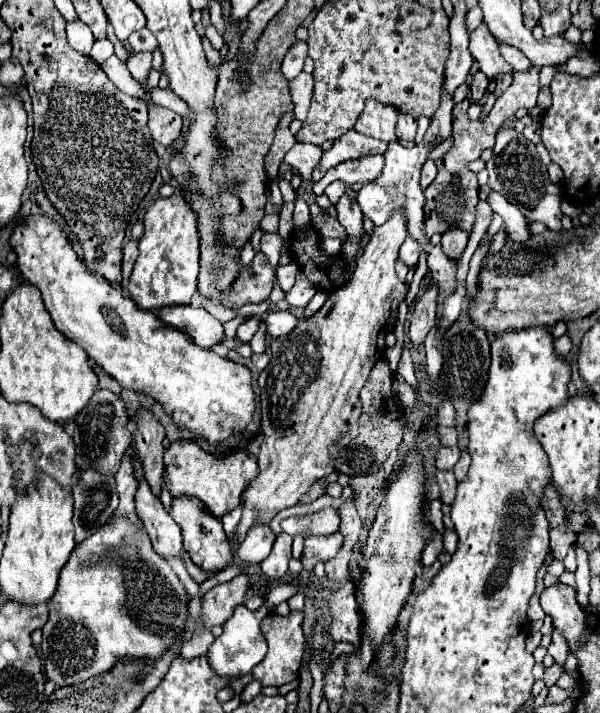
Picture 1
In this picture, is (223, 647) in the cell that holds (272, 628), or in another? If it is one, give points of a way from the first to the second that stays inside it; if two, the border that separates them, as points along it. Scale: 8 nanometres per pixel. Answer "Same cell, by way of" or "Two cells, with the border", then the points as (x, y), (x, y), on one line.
Two cells, with the border (252, 673), (252, 670), (264, 659), (264, 656), (268, 651), (268, 643), (266, 642), (263, 632), (261, 631), (260, 624), (261, 621), (271, 611)

